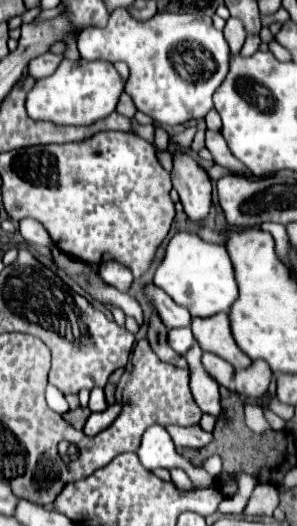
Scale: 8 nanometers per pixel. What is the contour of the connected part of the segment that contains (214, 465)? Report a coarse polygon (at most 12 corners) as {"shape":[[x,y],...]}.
{"shape":[[218,455],[202,461],[202,467],[216,479],[222,471]]}

